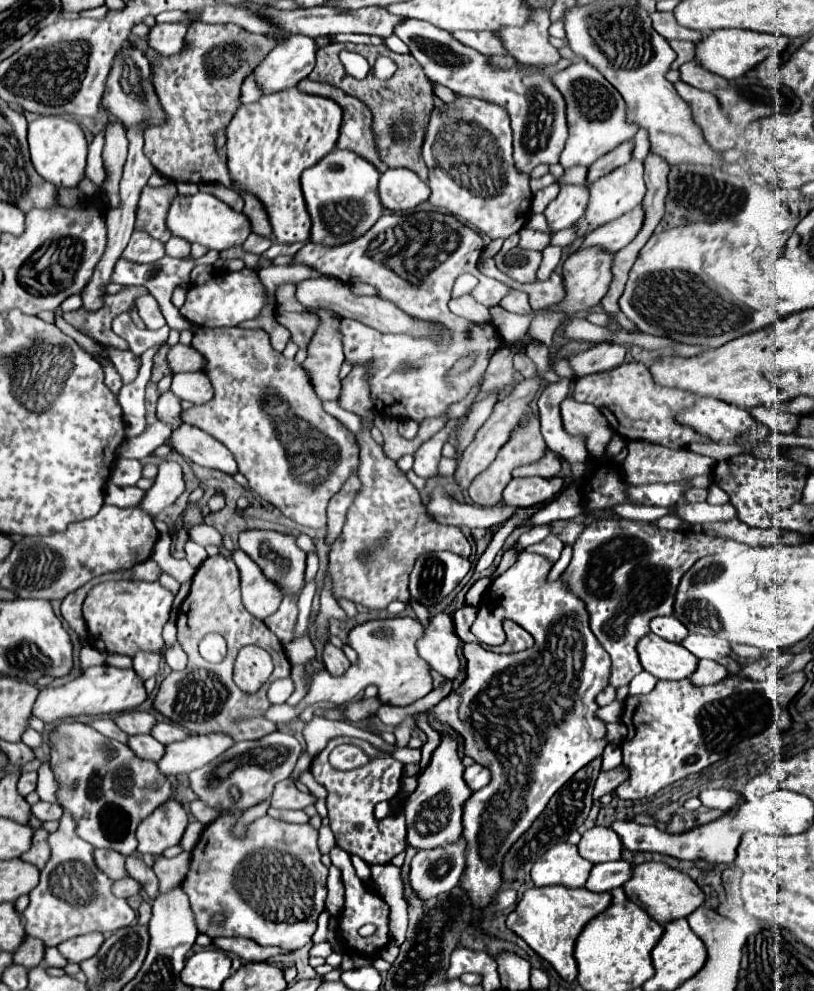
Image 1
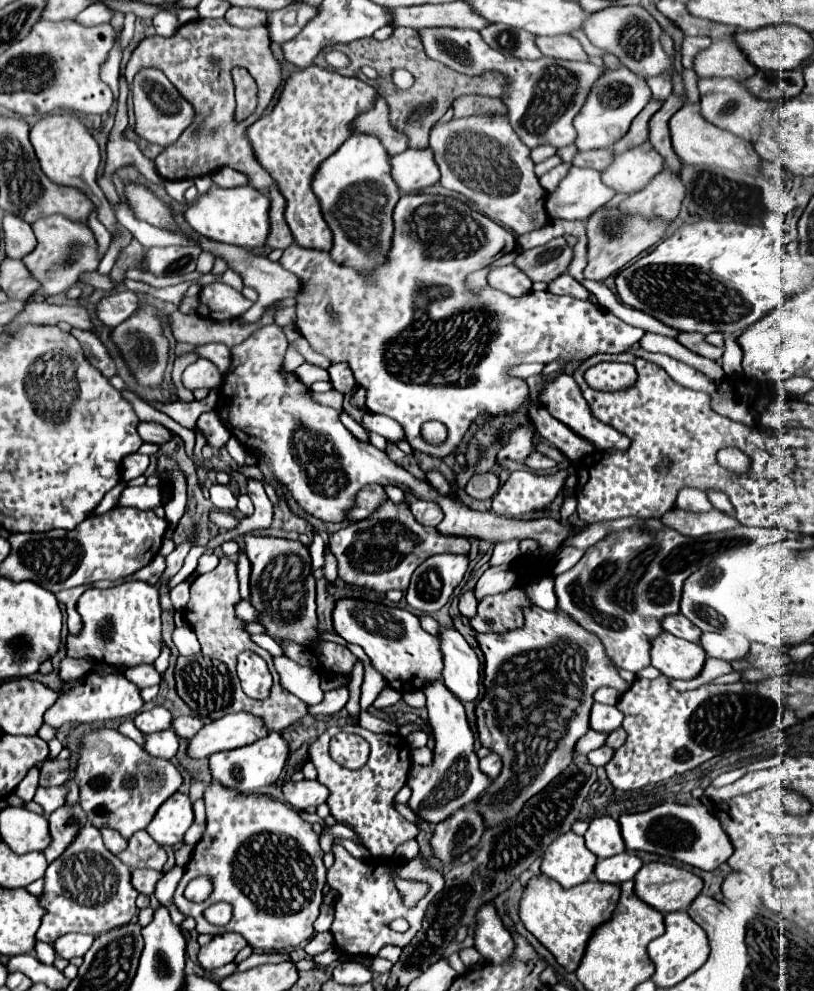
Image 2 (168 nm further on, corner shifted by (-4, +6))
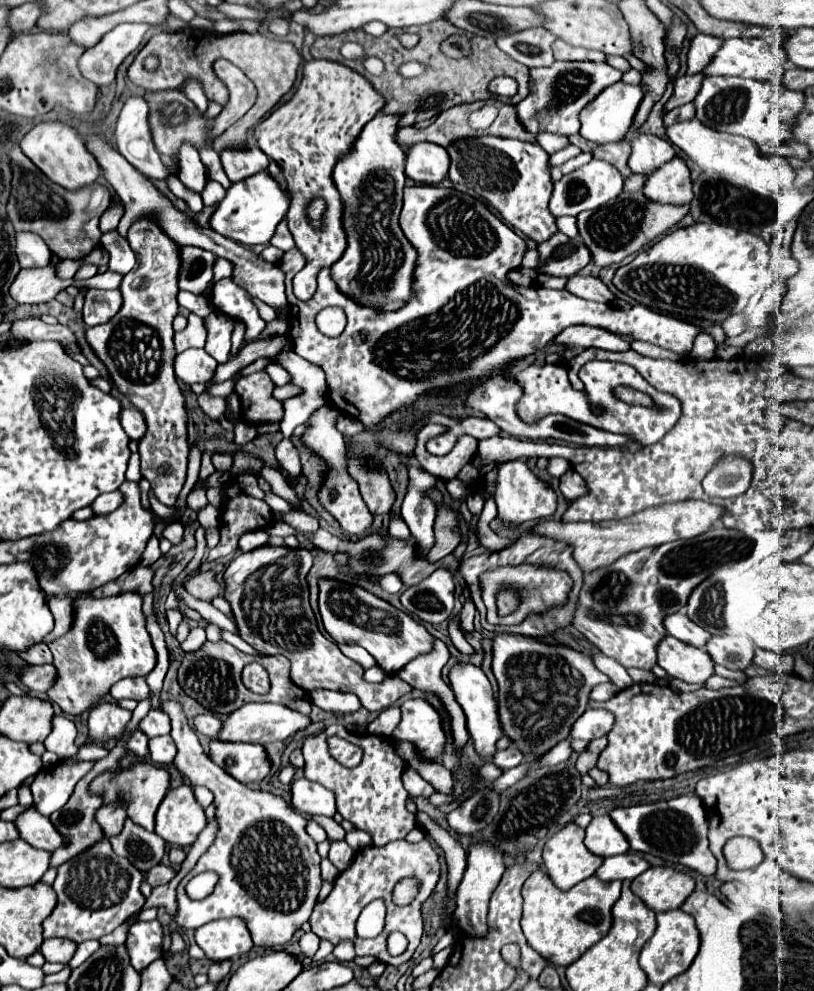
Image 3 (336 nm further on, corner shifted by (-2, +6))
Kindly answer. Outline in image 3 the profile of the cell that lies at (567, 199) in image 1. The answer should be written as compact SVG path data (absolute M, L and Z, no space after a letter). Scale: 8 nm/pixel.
M593 159L591 163L583 165L581 169L565 175L561 181L555 183L555 189L553 189L553 195L549 201L549 209L555 217L579 215L581 211L597 209L597 207L605 205L607 201L617 197L621 191L623 191L623 175L613 165Z

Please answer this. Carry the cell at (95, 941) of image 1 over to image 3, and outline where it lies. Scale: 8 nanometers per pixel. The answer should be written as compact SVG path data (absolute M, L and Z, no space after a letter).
M45 939L41 945L41 953L47 961L69 963L77 951L77 943L71 939Z

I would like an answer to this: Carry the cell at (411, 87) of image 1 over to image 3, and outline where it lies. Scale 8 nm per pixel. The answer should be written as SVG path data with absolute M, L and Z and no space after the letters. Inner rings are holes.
M433 21L433 23L427 23L427 25L417 25L417 27L409 27L409 29L389 29L385 35L381 37L371 37L367 35L365 31L357 31L357 33L347 33L345 37L329 37L329 39L317 39L313 45L311 45L311 55L313 59L329 59L329 61L337 61L357 73L365 73L361 69L361 59L353 59L353 61L347 61L341 57L339 49L343 43L347 41L355 41L359 45L365 47L365 57L369 55L375 55L379 57L383 63L385 63L385 73L381 77L369 77L367 79L371 81L371 85L385 97L385 107L383 107L383 113L385 115L399 115L399 121L401 125L413 125L421 119L429 119L429 117L435 117L439 115L441 111L445 109L451 109L459 103L471 103L471 101L479 101L479 99L491 99L495 97L491 91L489 91L489 83L491 79L499 77L499 75L509 75L513 79L517 79L519 83L519 93L515 97L501 97L501 101L505 103L511 103L511 105L517 105L521 99L527 97L529 93L529 69L517 61L513 61L507 53L501 53L501 49L497 49L495 45L495 39L489 39L489 37L479 37L479 35L473 35L473 45L471 45L471 53L467 57L461 57L461 59L451 59L447 57L443 51L441 51L441 43L453 35L453 27L447 23L447 21ZM403 31L411 31L411 33L417 33L421 39L417 43L417 47L413 49L405 49L401 43L399 43L399 35ZM405 61L419 61L425 65L425 73L419 75L419 77L413 77L413 79L401 79L399 73L397 73L397 67Z

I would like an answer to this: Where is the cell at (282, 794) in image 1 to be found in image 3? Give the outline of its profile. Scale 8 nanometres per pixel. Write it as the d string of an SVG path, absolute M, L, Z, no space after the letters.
M299 777L291 785L291 805L299 813L307 815L327 815L333 817L337 813L335 809L335 795L325 789L323 785L309 781L305 777Z

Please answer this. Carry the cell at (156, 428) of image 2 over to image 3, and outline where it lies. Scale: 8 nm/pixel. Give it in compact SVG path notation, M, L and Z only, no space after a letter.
M131 407L131 409L123 409L121 413L121 425L125 429L125 433L133 439L133 441L141 441L141 437L145 435L147 423L145 417L139 413L139 409Z

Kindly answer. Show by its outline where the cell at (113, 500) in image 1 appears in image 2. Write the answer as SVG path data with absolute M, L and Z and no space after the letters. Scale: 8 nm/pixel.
M119 483L117 487L113 487L113 489L111 489L103 499L101 499L101 503L91 511L91 515L103 515L103 513L107 513L109 509L113 509L115 503L117 503L119 491L123 491L123 487L125 487L125 483Z

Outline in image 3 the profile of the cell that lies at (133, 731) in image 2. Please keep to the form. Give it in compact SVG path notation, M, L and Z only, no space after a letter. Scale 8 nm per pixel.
M139 729L133 731L133 735L127 739L125 747L127 747L129 753L133 753L137 757L145 757L149 753L149 749L147 749L147 737Z

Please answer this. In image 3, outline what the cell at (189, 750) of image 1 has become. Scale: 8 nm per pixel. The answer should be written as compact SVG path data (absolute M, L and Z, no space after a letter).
M247 703L227 715L223 721L221 731L217 733L217 741L231 741L231 743L271 743L271 741L283 741L291 737L297 731L303 731L309 725L309 715L301 715L289 707L277 705L277 703Z

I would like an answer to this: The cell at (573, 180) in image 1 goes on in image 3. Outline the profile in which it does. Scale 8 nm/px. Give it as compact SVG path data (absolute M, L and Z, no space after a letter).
M627 141L599 145L599 147L593 151L593 157L615 165L623 177L629 177L629 175L631 175L631 173L629 173L629 167L627 167L627 159L629 159L629 143L627 143Z

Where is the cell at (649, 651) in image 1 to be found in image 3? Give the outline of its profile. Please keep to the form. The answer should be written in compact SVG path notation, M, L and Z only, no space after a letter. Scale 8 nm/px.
M669 635L657 645L657 665L665 669L669 677L685 683L705 683L713 675L713 661L703 649L681 643Z

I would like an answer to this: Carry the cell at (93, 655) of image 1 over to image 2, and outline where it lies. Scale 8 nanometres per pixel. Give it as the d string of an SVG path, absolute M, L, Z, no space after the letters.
M63 659L57 669L57 675L59 675L61 683L69 683L69 681L77 681L77 679L85 677L91 671L91 667L93 667L93 663L87 659L81 659L81 661Z

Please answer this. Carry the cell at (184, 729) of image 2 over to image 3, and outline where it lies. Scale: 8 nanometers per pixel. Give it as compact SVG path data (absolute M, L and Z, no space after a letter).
M197 715L193 719L193 727L197 733L203 733L207 737L215 737L217 731L221 729L221 719L215 715Z

